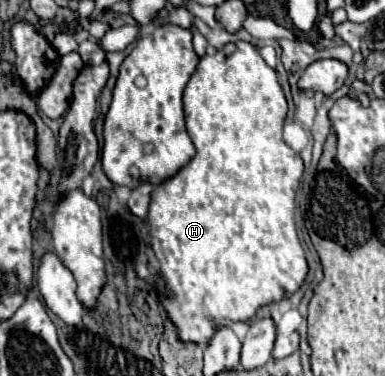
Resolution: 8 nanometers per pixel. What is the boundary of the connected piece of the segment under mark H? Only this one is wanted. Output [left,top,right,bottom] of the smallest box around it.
[147,41,307,343]

